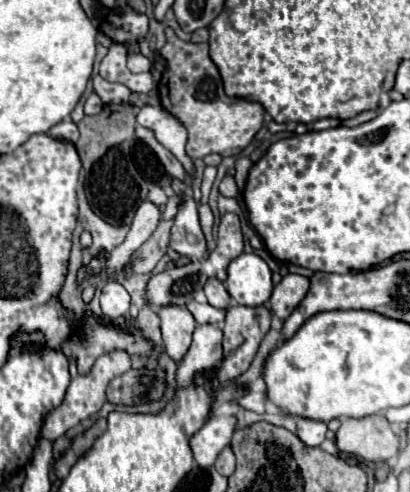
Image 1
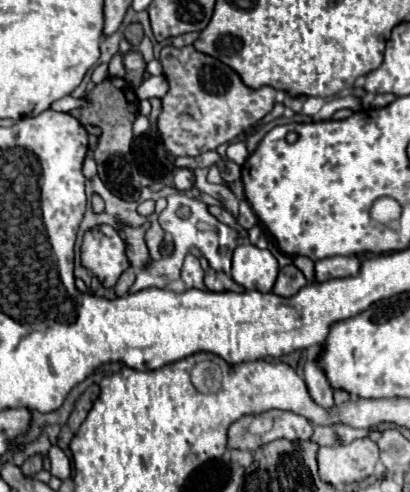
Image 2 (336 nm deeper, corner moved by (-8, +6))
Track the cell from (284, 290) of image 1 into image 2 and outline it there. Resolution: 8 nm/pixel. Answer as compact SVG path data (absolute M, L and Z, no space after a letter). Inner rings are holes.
M332 256L316 262L316 282L324 282L330 278L356 276L360 272L358 256Z

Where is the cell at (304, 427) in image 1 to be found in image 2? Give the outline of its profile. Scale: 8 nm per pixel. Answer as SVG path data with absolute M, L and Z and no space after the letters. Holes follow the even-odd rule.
M316 358L310 360L310 362L306 362L306 366L304 366L304 380L308 384L308 390L310 390L312 398L320 406L330 408L335 403L334 398L332 398L332 386L330 386L326 374L322 372L322 368L318 366Z

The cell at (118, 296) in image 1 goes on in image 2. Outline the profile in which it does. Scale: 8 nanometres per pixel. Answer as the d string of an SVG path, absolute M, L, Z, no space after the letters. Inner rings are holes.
M96 226L86 230L80 248L80 264L90 268L104 288L112 288L120 274L130 266L120 232L112 226Z

